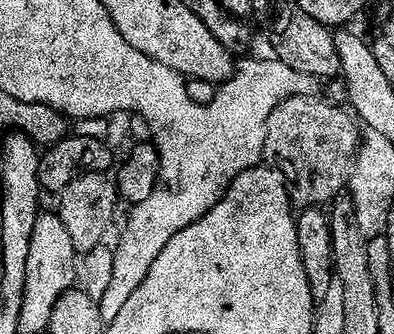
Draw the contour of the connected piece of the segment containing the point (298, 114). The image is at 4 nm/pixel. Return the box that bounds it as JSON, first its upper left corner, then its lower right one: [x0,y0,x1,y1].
[264,95,362,209]

